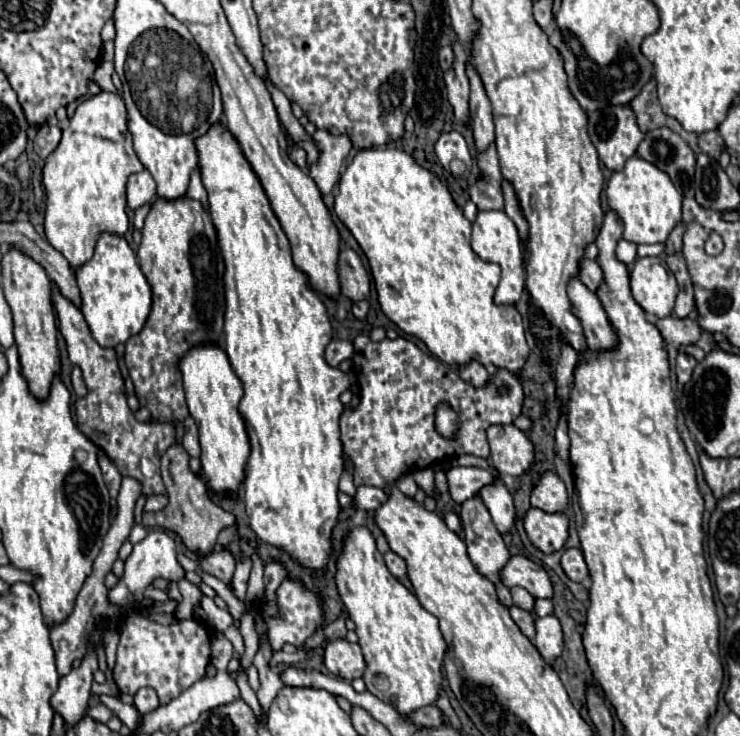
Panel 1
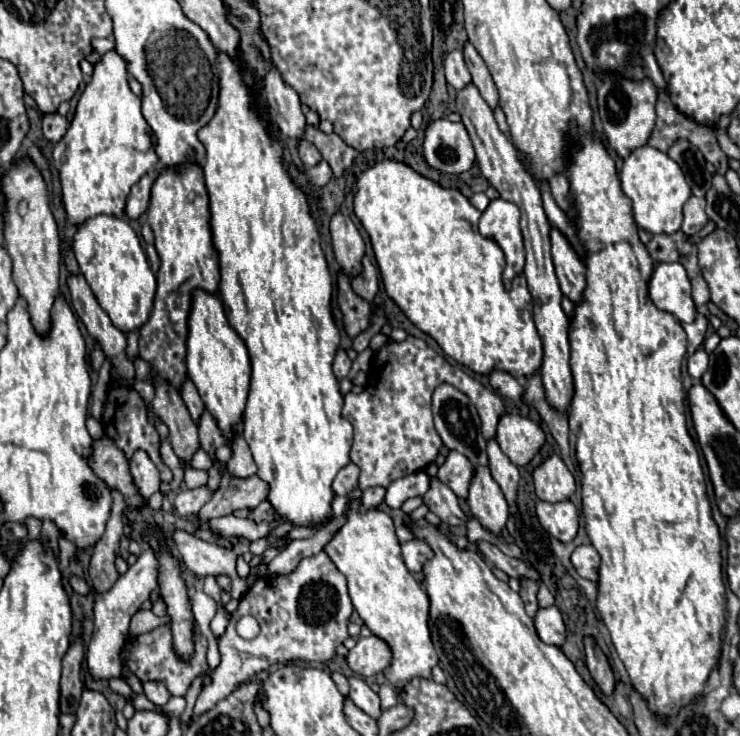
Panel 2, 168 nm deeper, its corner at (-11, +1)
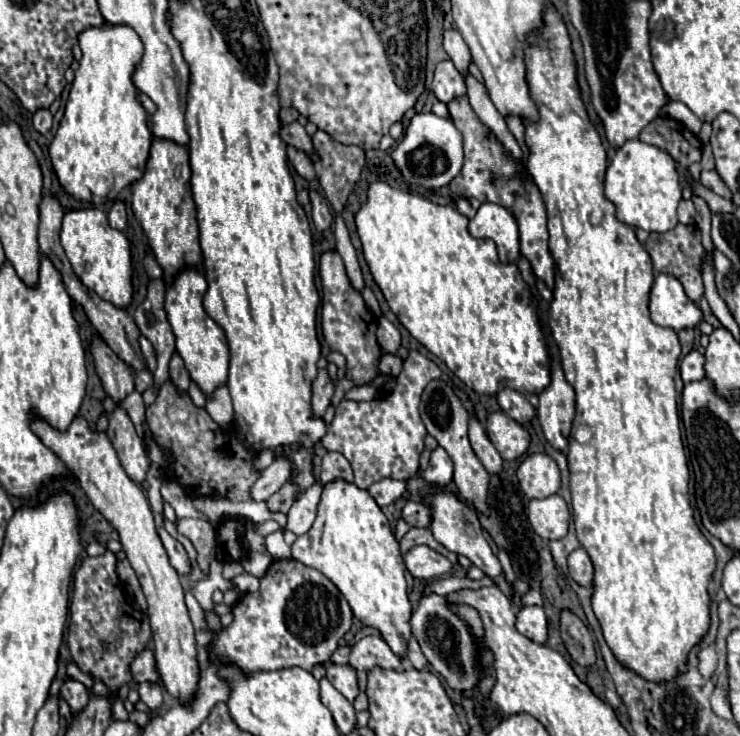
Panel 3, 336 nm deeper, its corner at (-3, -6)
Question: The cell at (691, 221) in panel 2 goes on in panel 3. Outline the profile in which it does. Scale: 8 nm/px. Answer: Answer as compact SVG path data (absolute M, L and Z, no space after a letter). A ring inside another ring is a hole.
M682 200L680 206L678 206L678 220L686 226L694 226L694 216L696 216L696 208L690 200Z

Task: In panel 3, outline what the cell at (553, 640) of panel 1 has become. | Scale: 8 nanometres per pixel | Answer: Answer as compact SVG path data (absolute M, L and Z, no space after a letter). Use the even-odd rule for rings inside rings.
M524 606L518 612L516 628L526 638L530 638L530 640L534 640L538 644L546 644L548 624L546 624L546 614L544 614L544 610L540 606Z

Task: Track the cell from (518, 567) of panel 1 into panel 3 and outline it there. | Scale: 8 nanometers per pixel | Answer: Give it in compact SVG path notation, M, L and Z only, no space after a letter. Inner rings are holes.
M436 492L434 496L430 496L430 504L432 504L432 512L434 512L434 518L430 524L434 538L450 552L466 556L474 566L484 570L488 576L492 576L492 578L500 576L502 566L500 566L498 558L492 554L492 548L488 546L488 542L482 534L482 528L478 522L478 512L470 504L466 504L464 500L456 498L452 494L446 494L446 492Z

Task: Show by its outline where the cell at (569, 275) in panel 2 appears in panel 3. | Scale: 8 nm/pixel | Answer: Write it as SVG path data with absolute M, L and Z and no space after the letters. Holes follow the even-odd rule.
M460 96L448 102L448 110L450 110L450 120L454 122L454 126L460 130L464 138L464 166L460 174L450 182L450 190L462 198L478 198L480 202L496 202L512 210L518 220L518 228L520 228L520 250L524 256L528 256L538 280L542 280L552 290L556 272L554 272L554 258L548 248L546 212L544 212L544 202L540 200L540 192L536 192L536 186L528 182L524 176L520 176L518 166L508 156L504 156L496 138L488 134L488 130L480 124L466 96Z

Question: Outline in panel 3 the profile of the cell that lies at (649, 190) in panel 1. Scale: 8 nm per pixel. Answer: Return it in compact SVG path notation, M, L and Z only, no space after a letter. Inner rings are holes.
M628 140L616 150L606 170L606 198L616 204L616 216L634 228L646 232L668 232L678 224L676 208L682 200L682 188L674 168L674 160L640 140Z

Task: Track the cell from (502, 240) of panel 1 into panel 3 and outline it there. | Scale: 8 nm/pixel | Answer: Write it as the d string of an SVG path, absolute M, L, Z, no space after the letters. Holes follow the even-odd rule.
M484 202L470 220L470 234L478 238L492 238L502 264L512 264L520 256L516 218L500 204Z

